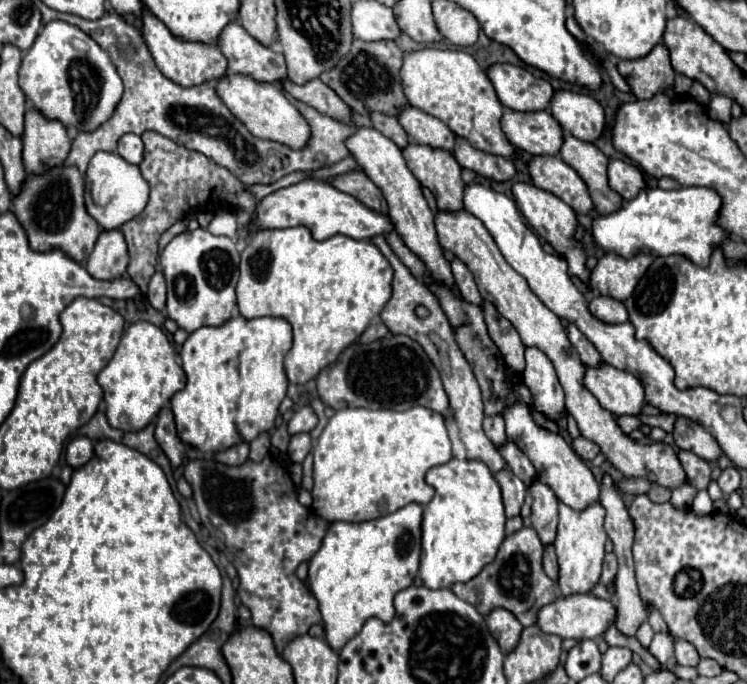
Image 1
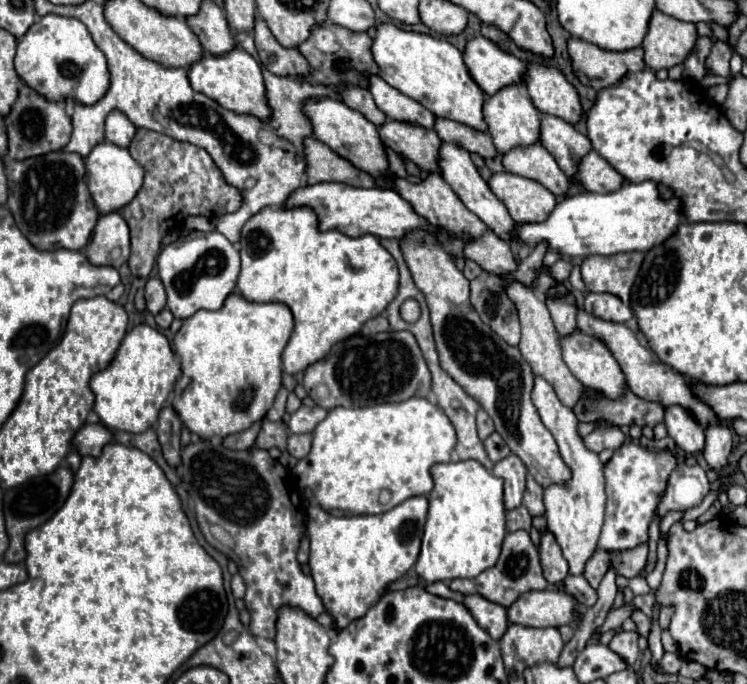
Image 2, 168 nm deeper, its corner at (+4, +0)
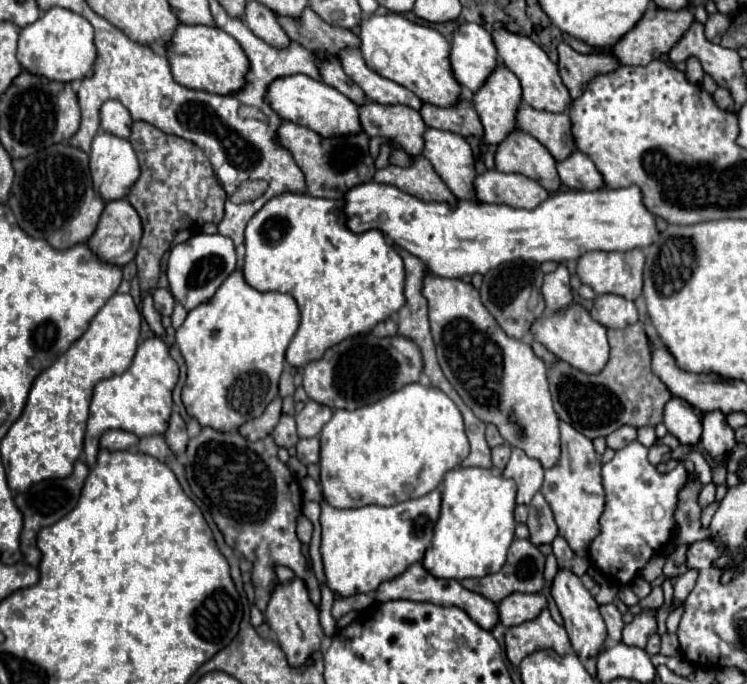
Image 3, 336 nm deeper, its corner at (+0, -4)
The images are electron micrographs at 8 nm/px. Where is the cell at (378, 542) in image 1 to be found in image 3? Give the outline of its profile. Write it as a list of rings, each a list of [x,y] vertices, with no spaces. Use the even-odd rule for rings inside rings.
[[[305,476],[301,480],[301,488],[305,500],[321,502],[321,556],[325,580],[331,592],[341,598],[373,594],[379,584],[397,578],[413,562],[421,562],[423,554],[431,546],[431,536],[441,506],[439,490],[391,508],[371,504],[355,510],[337,510],[321,498],[321,488],[313,478]]]

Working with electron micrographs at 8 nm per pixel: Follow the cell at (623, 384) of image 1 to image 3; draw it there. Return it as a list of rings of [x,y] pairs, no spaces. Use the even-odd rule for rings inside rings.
[[[579,304],[569,306],[565,312],[555,312],[555,314],[537,318],[529,332],[537,342],[541,342],[547,350],[551,350],[559,360],[575,366],[577,370],[583,370],[583,374],[599,374],[599,370],[607,366],[607,358],[609,358],[607,330],[605,326],[595,322],[589,316],[589,312]]]

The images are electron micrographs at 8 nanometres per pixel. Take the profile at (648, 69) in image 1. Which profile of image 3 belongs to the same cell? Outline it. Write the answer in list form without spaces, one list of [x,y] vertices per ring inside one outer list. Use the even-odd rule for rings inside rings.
[[[561,42],[557,46],[559,52],[559,72],[563,78],[563,84],[569,88],[571,98],[579,98],[579,90],[595,78],[595,74],[607,74],[607,70],[615,70],[619,62],[611,58],[611,54],[579,54],[567,42]]]

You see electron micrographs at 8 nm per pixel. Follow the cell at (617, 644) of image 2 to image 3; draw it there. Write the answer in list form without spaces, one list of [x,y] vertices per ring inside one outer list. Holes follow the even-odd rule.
[[[645,610],[641,614],[637,614],[633,618],[631,624],[627,624],[623,628],[623,638],[621,642],[627,646],[637,646],[637,648],[645,648],[647,638],[657,632],[657,620],[655,614],[651,610]]]

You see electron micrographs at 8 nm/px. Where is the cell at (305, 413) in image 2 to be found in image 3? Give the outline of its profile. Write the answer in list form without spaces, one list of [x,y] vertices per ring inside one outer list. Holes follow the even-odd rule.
[[[307,400],[305,408],[295,416],[297,420],[297,432],[301,438],[313,438],[319,436],[321,428],[329,422],[331,418],[331,410],[323,404],[317,404],[313,400]]]

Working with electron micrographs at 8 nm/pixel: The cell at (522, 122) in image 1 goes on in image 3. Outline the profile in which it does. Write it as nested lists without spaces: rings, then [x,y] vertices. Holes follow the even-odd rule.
[[[497,66],[489,76],[489,80],[483,84],[483,88],[473,96],[473,106],[483,122],[485,128],[483,138],[487,144],[497,146],[499,142],[503,142],[503,138],[507,138],[507,134],[511,134],[511,130],[517,130],[515,110],[519,110],[521,100],[523,100],[523,92],[515,74],[511,74],[511,70],[507,70],[505,66]]]

